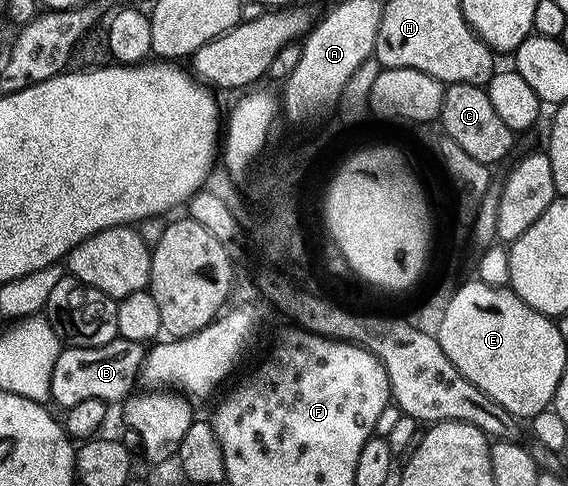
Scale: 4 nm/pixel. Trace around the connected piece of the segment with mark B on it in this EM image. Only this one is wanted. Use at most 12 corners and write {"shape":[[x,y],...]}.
{"shape":[[123,339],[61,348],[51,400],[123,402],[145,350]]}

